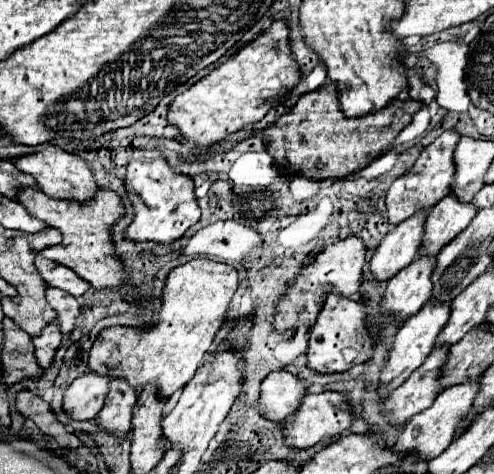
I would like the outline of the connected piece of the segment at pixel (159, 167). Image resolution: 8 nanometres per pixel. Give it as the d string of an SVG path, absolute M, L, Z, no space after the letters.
M137 149L133 153L133 159L129 161L127 165L127 177L125 177L125 189L127 189L127 197L129 201L133 203L133 209L135 209L135 219L133 223L127 227L127 237L133 239L133 241L155 241L155 243L173 243L175 239L183 237L185 231L195 225L201 217L201 209L197 205L197 199L195 199L195 185L193 185L193 179L187 177L187 175L179 175L175 173L169 165L167 165L167 159L159 153L159 151L141 151Z

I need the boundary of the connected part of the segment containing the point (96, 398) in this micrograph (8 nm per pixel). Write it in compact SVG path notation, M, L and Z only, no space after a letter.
M87 371L85 375L77 377L65 391L63 411L75 421L95 419L95 415L103 407L105 395L109 391L109 383L111 377L95 375L93 371Z

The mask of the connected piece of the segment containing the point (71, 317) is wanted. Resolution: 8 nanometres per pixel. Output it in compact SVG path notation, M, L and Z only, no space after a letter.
M55 287L47 289L47 303L57 311L57 321L61 331L65 331L65 335L69 335L75 327L75 319L81 313L81 303L67 295L65 291L59 291Z

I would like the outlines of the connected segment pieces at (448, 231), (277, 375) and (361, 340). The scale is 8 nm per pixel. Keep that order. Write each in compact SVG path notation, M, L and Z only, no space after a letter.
M447 195L441 199L427 215L423 225L423 239L419 247L419 255L437 255L455 235L459 235L471 219L477 215L471 203L459 203L455 195Z
M271 371L263 383L259 393L259 415L271 421L283 421L295 413L303 395L303 381L289 371Z
M335 293L327 295L321 313L311 329L311 343L307 351L307 367L317 373L337 373L347 371L355 363L369 359L373 351L373 339L365 327L365 303L339 297Z

